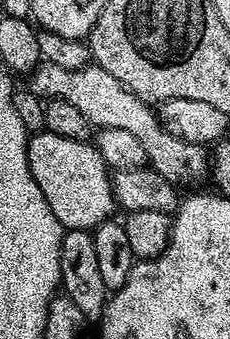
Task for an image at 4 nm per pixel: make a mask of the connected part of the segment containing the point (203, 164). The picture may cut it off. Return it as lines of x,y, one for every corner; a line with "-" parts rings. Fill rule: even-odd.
43,61
34,67
29,75
29,89
39,94
43,99
59,98
60,100
68,100
68,104
80,108
80,112
84,112
84,116
88,116
91,127
94,128
124,128
124,132
132,132
132,136
136,136
140,140
140,144
144,144
146,149
146,161
153,166
156,172
160,172
160,176
164,176
164,180
168,180
174,187
182,188
182,186
194,186
190,188
198,188
202,181
207,181
208,175
212,170
212,158
208,153
205,145
197,142
189,142
183,138
172,136
172,132
168,132
162,127
161,117
156,113
155,107
149,102
142,101
133,94
130,89
120,80
116,80
116,76
112,76
112,72
104,72
104,68
100,68
96,64
91,64
80,68
64,68
60,64
52,64

